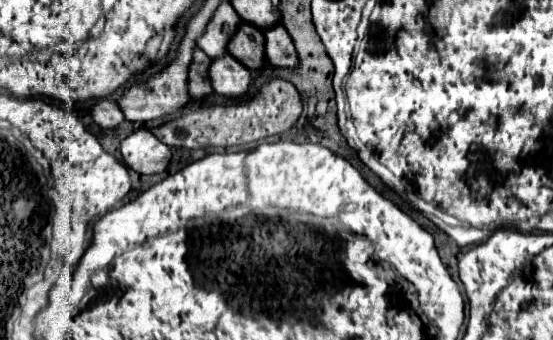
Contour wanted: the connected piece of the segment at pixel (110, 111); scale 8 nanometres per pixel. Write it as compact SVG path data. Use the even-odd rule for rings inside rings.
M98 99L96 105L90 107L90 115L104 129L106 127L112 129L112 127L116 127L116 125L120 125L124 121L122 111L118 109L116 101L112 101L112 99Z

